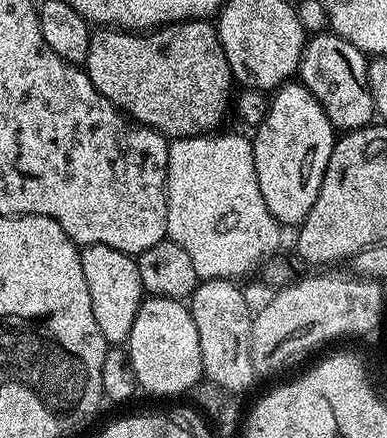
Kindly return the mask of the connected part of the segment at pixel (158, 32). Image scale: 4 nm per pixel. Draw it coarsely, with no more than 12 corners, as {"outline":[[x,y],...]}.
{"outline":[[216,26],[90,34],[101,96],[171,139],[212,132],[233,86]]}

